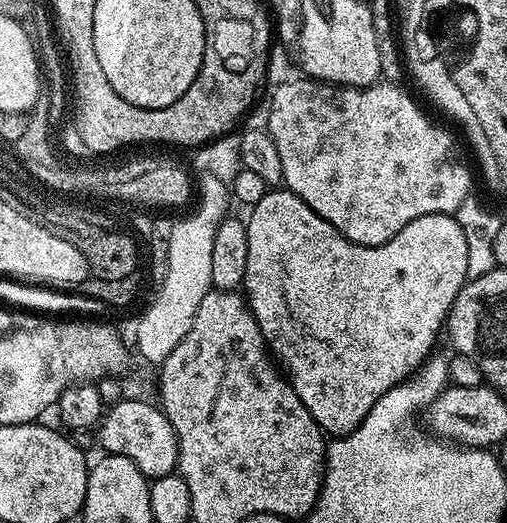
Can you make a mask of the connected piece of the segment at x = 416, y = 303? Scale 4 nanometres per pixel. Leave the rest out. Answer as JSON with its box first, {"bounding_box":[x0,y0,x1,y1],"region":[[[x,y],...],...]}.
{"bounding_box":[242,188,469,436],"region":[[[271,188],[261,201],[250,207],[246,215],[247,235],[249,236],[249,264],[245,264],[245,280],[242,289],[245,291],[247,307],[253,312],[257,324],[261,328],[261,336],[267,341],[268,351],[273,355],[274,361],[281,367],[282,373],[297,396],[301,396],[301,404],[309,408],[309,416],[327,436],[338,436],[353,432],[365,420],[369,414],[369,408],[389,388],[399,385],[410,379],[411,375],[432,357],[435,340],[439,336],[439,329],[443,330],[445,321],[451,312],[451,306],[456,296],[461,292],[463,283],[468,281],[467,265],[469,264],[469,244],[465,240],[465,232],[461,224],[449,214],[430,214],[429,216],[417,216],[417,220],[409,220],[393,240],[389,240],[380,246],[362,246],[356,242],[350,242],[333,224],[329,224],[305,200],[286,188]]]}

